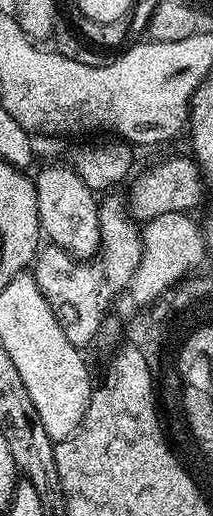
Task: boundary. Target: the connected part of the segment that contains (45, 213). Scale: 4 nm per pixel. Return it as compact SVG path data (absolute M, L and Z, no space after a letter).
M66 163L51 164L34 173L33 179L42 235L73 257L94 257L99 251L99 200L93 189Z

